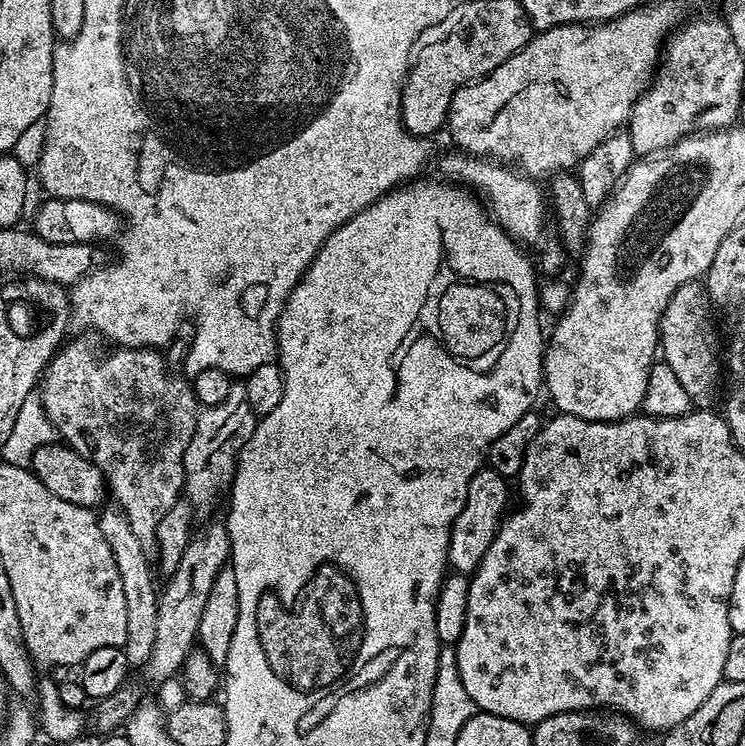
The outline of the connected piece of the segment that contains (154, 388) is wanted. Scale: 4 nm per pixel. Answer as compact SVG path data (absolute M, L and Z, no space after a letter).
M69 339L67 343L57 351L56 355L52 357L52 360L44 370L42 387L38 392L39 398L44 404L44 413L48 415L48 421L52 424L53 429L58 433L59 439L63 441L63 443L67 444L69 448L73 448L78 454L82 454L82 458L94 462L94 466L98 466L98 470L105 476L111 493L113 490L117 498L120 499L117 500L118 507L127 514L130 527L134 530L138 542L142 542L142 550L149 558L155 557L158 522L162 522L163 516L166 515L166 510L170 510L170 506L174 506L174 502L181 499L184 490L184 459L186 458L186 446L190 446L190 438L194 434L194 426L196 425L196 417L198 415L196 391L192 389L191 383L189 383L183 375L174 375L173 369L168 367L165 357L161 355L157 349L117 347L115 350L112 350L116 352L107 352L107 350L103 348L105 345L101 343L99 339L96 339L97 341L71 340L72 339Z

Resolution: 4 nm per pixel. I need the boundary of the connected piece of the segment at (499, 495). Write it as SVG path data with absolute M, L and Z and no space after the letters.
M487 466L474 474L466 494L466 506L462 506L462 514L458 514L458 518L452 523L452 537L448 547L448 562L452 572L465 574L475 572L486 550L490 550L490 542L494 542L496 531L500 529L502 517L505 515L504 507L508 504L508 484L509 481L505 477L498 475L493 468Z

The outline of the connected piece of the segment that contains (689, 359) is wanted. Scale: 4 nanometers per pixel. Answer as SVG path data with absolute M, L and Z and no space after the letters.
M693 282L678 286L660 319L659 346L665 351L664 363L674 370L678 382L682 382L682 390L690 394L700 410L713 407L712 391L716 388L716 379L722 376L722 340L716 337L718 324L711 316L714 316L714 309L705 285Z

